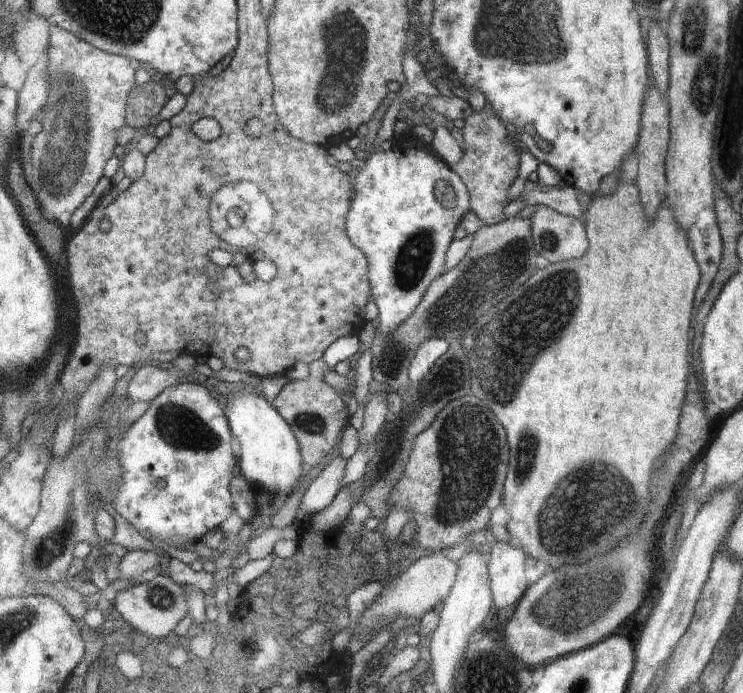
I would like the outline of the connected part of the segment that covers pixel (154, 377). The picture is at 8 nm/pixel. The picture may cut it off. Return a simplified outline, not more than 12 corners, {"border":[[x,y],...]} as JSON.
{"border":[[146,363],[129,382],[128,398],[150,404],[180,380]]}

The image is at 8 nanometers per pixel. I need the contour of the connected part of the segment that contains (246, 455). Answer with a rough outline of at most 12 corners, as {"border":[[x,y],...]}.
{"border":[[244,389],[226,411],[241,472],[257,489],[291,494],[297,438],[264,397]]}

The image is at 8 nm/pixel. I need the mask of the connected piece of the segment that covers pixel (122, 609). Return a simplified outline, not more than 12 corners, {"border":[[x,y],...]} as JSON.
{"border":[[158,575],[117,594],[123,622],[150,637],[174,636],[186,592]]}

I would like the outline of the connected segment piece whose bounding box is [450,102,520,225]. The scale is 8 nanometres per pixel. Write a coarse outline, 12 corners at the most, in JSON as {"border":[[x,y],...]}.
{"border":[[486,102],[450,167],[486,225],[503,219],[520,152]]}

